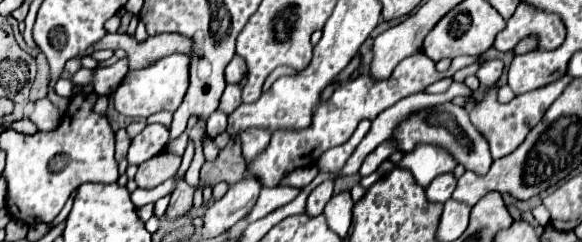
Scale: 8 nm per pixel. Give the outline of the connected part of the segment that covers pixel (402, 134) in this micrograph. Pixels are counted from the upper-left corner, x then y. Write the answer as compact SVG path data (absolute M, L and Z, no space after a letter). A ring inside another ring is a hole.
M444 103L444 105L414 113L394 131L394 139L398 139L400 151L406 151L406 153L410 153L414 147L424 145L424 143L438 145L438 147L446 149L460 165L464 165L470 171L476 171L478 175L486 175L490 169L490 163L492 163L484 135L480 131L476 131L476 127L470 123L466 109L458 107L454 103Z

